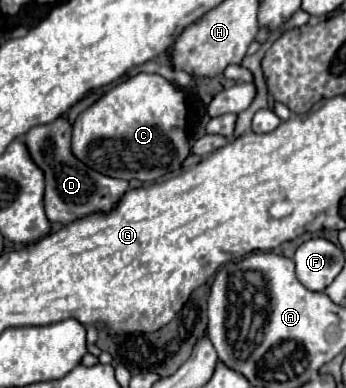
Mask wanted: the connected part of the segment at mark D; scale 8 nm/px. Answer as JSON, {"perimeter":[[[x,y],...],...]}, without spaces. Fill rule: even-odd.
{"perimeter":[[[63,118],[31,128],[25,134],[25,144],[31,158],[45,174],[45,210],[51,222],[69,224],[95,212],[111,212],[129,190],[129,184],[125,180],[97,174],[71,154],[71,124]]]}

